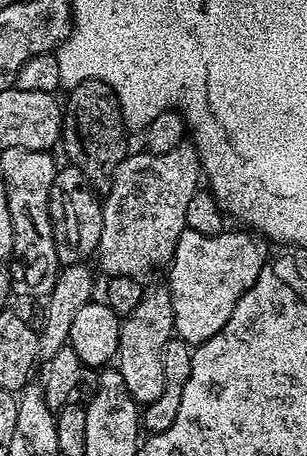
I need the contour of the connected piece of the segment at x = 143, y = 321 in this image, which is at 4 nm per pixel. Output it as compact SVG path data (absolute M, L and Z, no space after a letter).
M147 283L143 287L136 310L132 310L122 320L120 346L116 357L116 367L128 386L128 394L132 394L132 398L140 406L156 402L156 398L164 394L164 350L174 335L174 311L169 287L165 283Z

